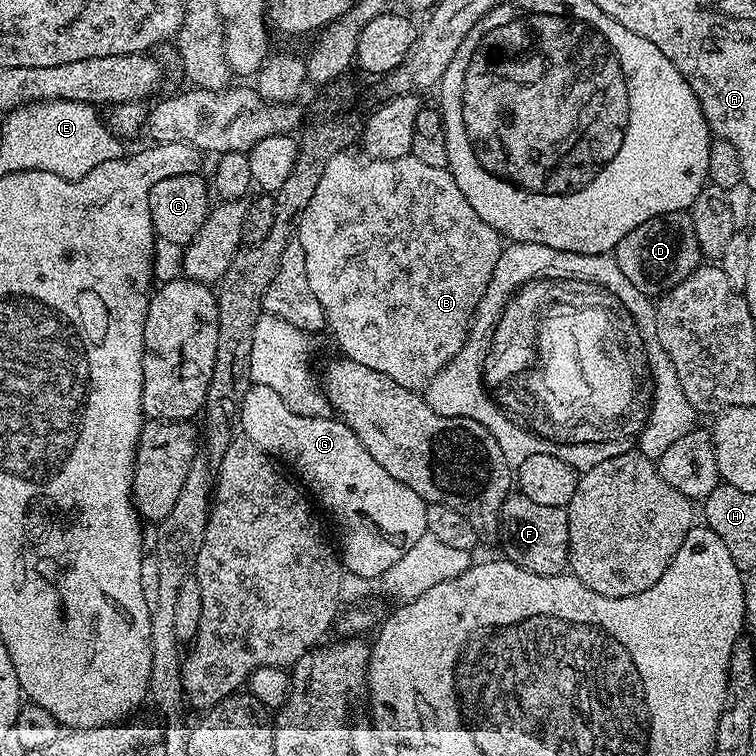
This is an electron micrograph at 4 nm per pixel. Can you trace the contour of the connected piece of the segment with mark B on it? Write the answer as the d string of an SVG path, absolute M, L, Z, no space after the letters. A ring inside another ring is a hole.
M345 150L330 158L326 166L326 174L322 174L322 182L318 182L318 190L314 190L314 198L310 198L310 206L306 206L300 219L298 239L306 254L306 278L310 282L310 290L322 306L327 327L330 332L332 328L332 336L347 359L362 366L370 366L370 370L378 370L378 374L386 374L386 378L394 378L394 382L402 386L413 390L424 390L427 389L428 383L454 359L464 344L472 315L476 312L478 302L482 302L482 294L486 294L494 268L498 266L502 237L486 222L482 222L478 214L474 214L474 206L466 202L466 194L458 190L458 182L454 182L452 173L447 168L426 166L426 162L418 162L418 158L414 158L411 154L397 160L375 158L359 160L350 153L351 151Z

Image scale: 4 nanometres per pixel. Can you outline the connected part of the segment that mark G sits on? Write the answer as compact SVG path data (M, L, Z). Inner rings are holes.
M252 384L246 390L246 398L242 398L240 403L238 428L267 456L275 458L281 465L289 464L300 475L299 483L313 497L316 495L320 499L321 506L332 515L333 522L340 527L338 555L347 571L358 574L363 580L375 581L383 577L386 570L390 570L390 566L394 566L394 562L398 562L398 558L402 558L402 554L410 550L410 546L423 541L428 531L426 526L428 504L421 496L414 494L410 486L398 482L398 478L390 478L390 474L386 474L386 470L382 470L382 466L374 462L370 450L362 446L358 434L354 434L354 430L350 430L350 426L346 426L343 420L333 418L331 415L294 414L294 410L290 410L290 406L282 402L282 397L275 390L270 390L270 386Z

